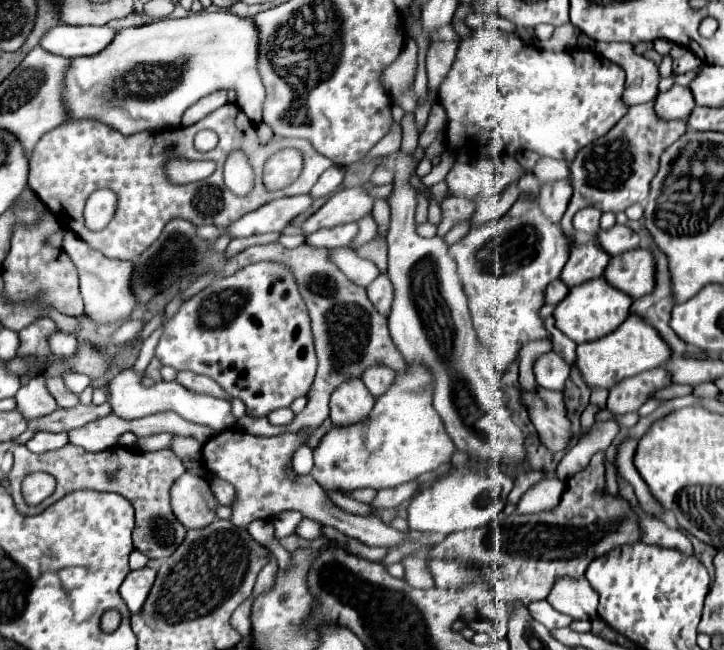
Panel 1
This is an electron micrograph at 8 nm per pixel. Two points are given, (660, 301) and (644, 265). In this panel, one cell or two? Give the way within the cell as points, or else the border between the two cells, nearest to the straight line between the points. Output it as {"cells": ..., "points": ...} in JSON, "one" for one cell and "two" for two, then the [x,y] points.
{"cells":"two","points":[[633,299],[642,298],[642,296],[646,296],[647,293],[654,291],[655,258],[654,255],[648,250]]}

